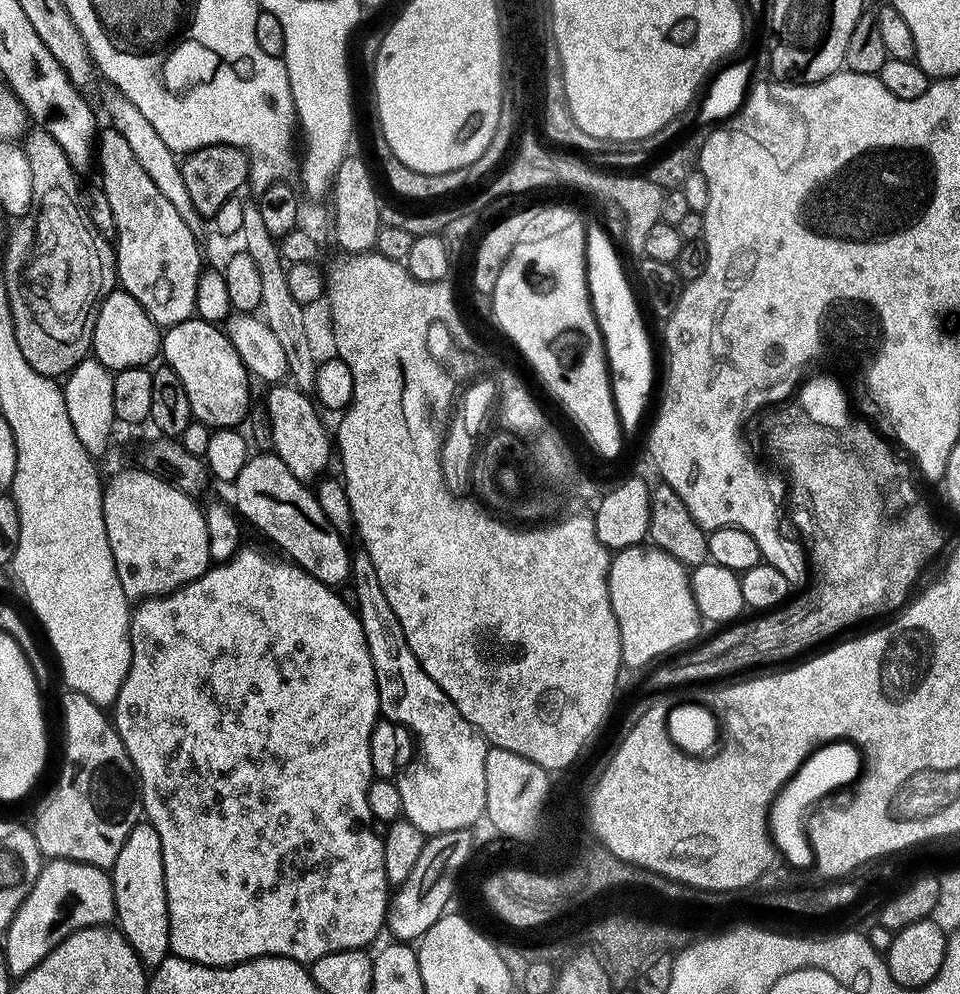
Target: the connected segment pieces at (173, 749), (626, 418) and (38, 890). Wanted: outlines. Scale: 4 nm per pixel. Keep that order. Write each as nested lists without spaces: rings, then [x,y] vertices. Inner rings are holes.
[[[241,546],[226,562],[209,567],[207,572],[200,575],[194,582],[182,586],[165,596],[152,596],[149,600],[139,601],[131,609],[128,633],[132,643],[132,665],[122,682],[118,698],[114,703],[114,723],[116,732],[122,738],[124,748],[130,754],[132,764],[136,768],[136,778],[140,782],[140,798],[142,812],[147,823],[158,830],[158,838],[162,838],[162,862],[164,863],[164,881],[166,882],[166,898],[168,899],[168,917],[170,918],[171,955],[183,960],[193,960],[195,964],[205,964],[211,968],[231,968],[233,964],[244,964],[248,960],[256,960],[260,956],[285,956],[287,960],[296,960],[305,966],[326,954],[334,954],[338,950],[367,949],[368,943],[379,934],[380,928],[385,927],[390,899],[390,885],[386,878],[384,865],[384,842],[379,831],[372,829],[374,817],[368,801],[368,788],[371,786],[374,773],[370,762],[370,734],[376,721],[381,719],[379,687],[376,684],[375,668],[371,662],[370,650],[367,648],[366,636],[363,633],[362,622],[359,620],[353,605],[343,600],[336,590],[328,587],[317,577],[312,577],[299,565],[287,559],[275,560],[256,548]]]
[[[589,225],[586,234],[588,292],[604,338],[612,396],[621,427],[628,433],[637,428],[652,390],[654,362],[650,342],[617,252],[600,227]]]
[[[49,859],[41,867],[30,894],[26,894],[26,898],[14,914],[7,932],[3,933],[4,956],[2,956],[2,960],[8,965],[9,977],[24,976],[34,966],[42,963],[70,934],[74,934],[80,928],[107,925],[115,917],[115,914],[112,878],[105,869],[96,868],[93,864],[80,864],[77,860]]]

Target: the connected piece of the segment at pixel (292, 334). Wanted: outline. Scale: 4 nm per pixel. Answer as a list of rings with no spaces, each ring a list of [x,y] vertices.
[[[248,200],[244,202],[243,228],[240,238],[244,240],[242,246],[245,252],[250,254],[254,262],[257,263],[258,274],[261,275],[262,281],[262,314],[286,353],[289,377],[300,392],[315,393],[318,359],[316,360],[308,336],[304,318],[305,309],[303,305],[296,303],[293,294],[290,293],[287,269],[279,243],[266,229],[266,222],[262,218],[260,204],[257,201],[250,202]]]

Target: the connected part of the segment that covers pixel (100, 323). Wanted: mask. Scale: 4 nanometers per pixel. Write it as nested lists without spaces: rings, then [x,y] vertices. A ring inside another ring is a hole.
[[[113,290],[100,302],[94,322],[91,355],[113,373],[124,368],[142,368],[157,359],[162,348],[162,332],[146,314],[146,310],[128,292]]]

